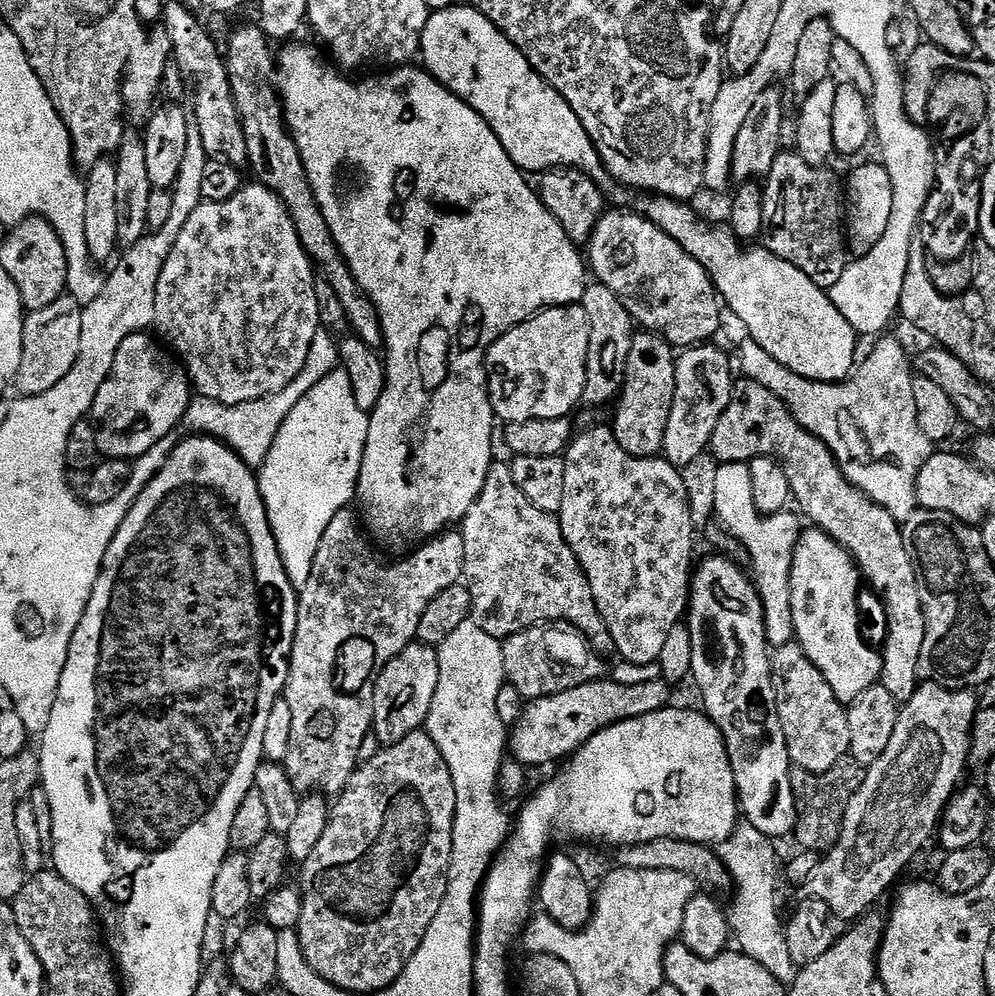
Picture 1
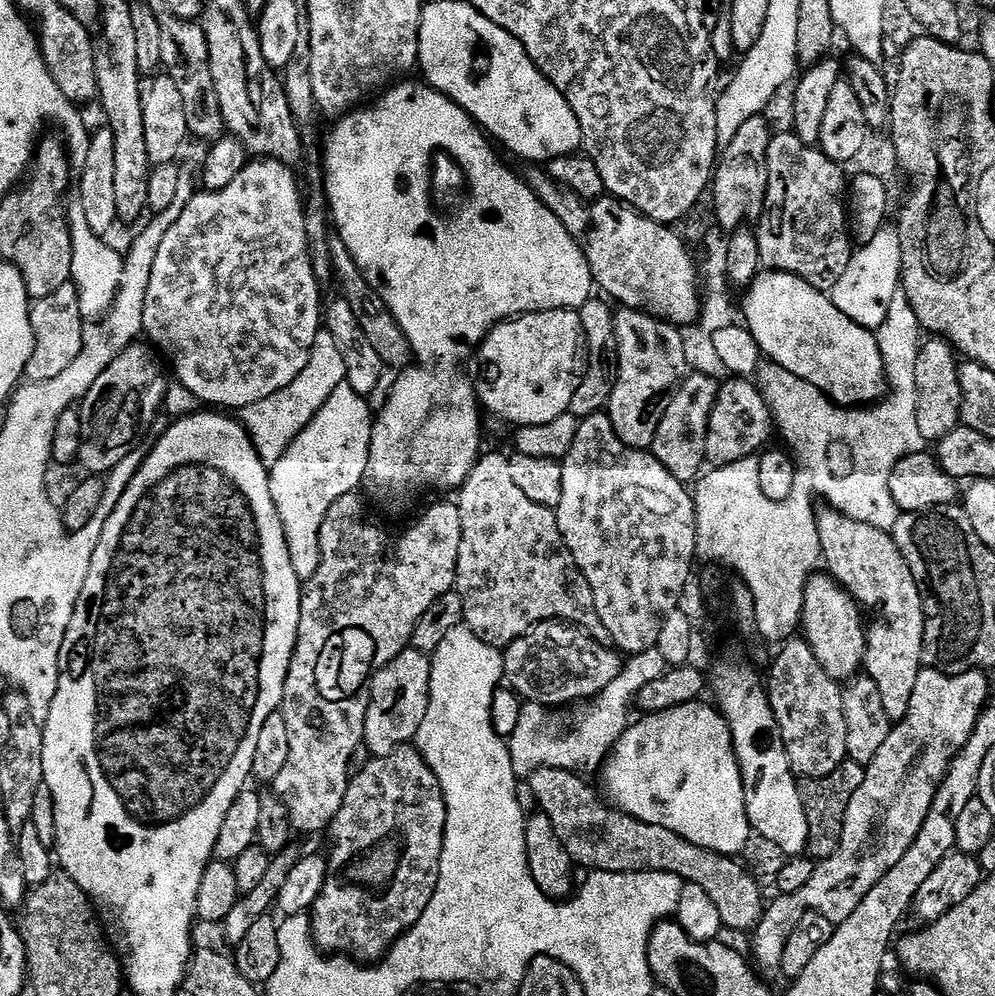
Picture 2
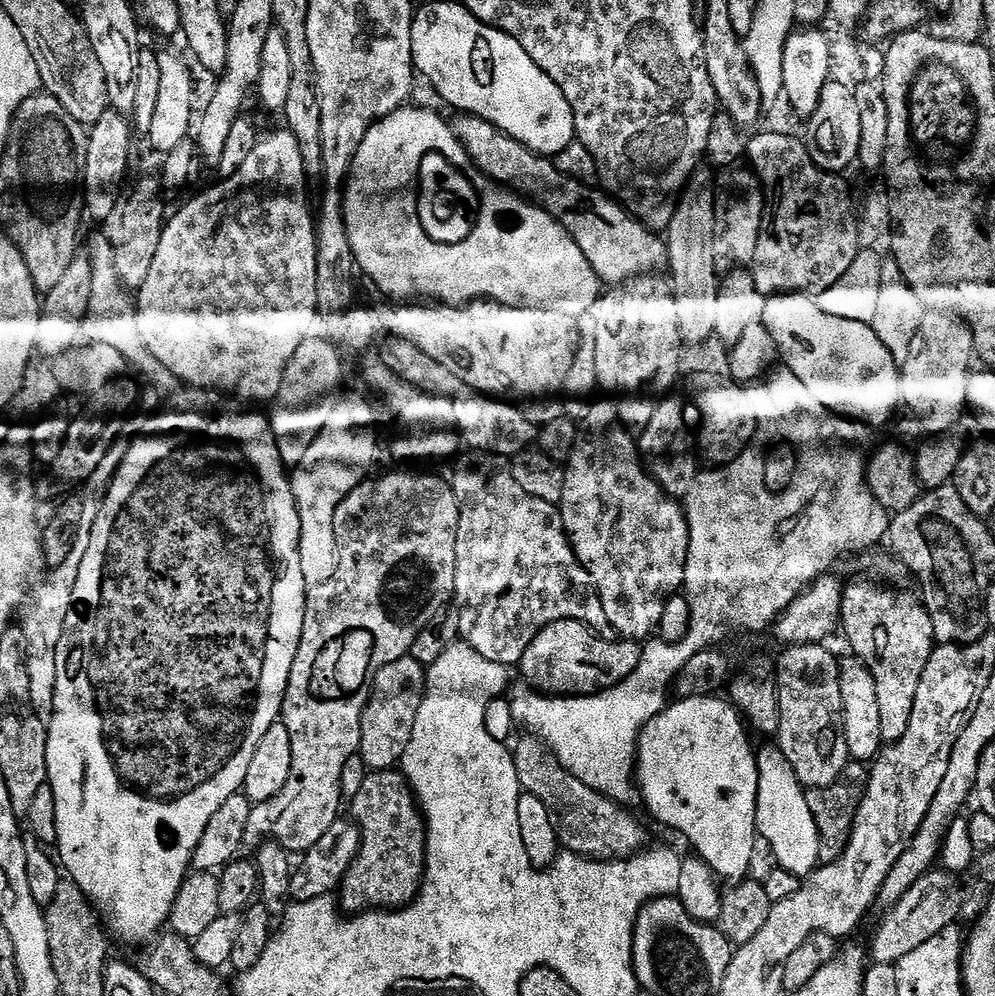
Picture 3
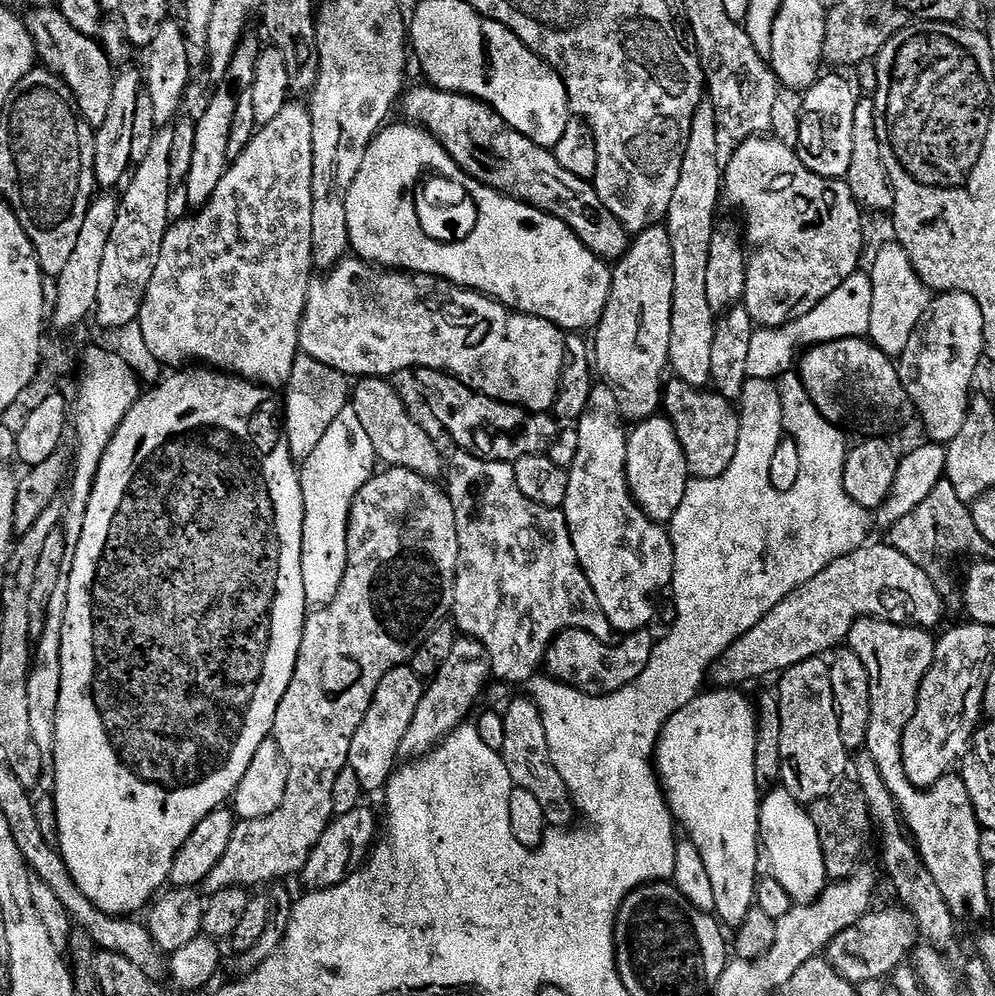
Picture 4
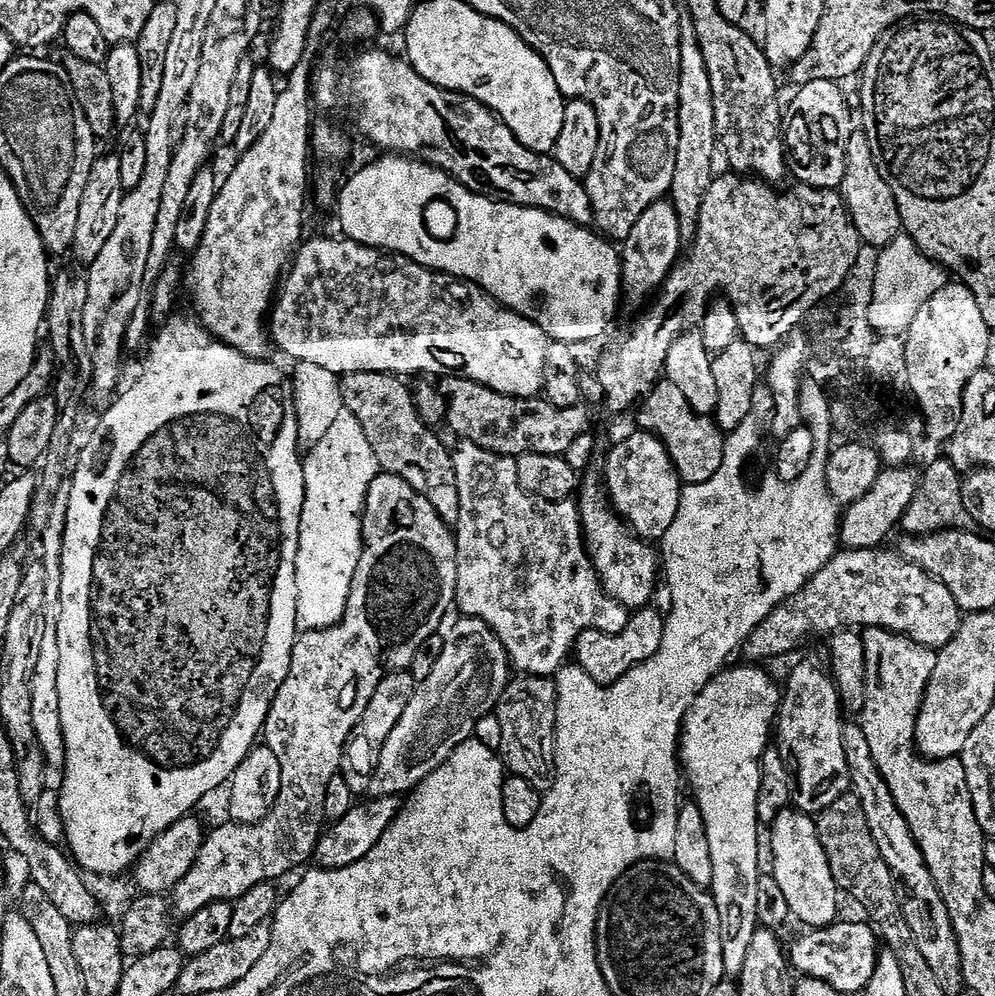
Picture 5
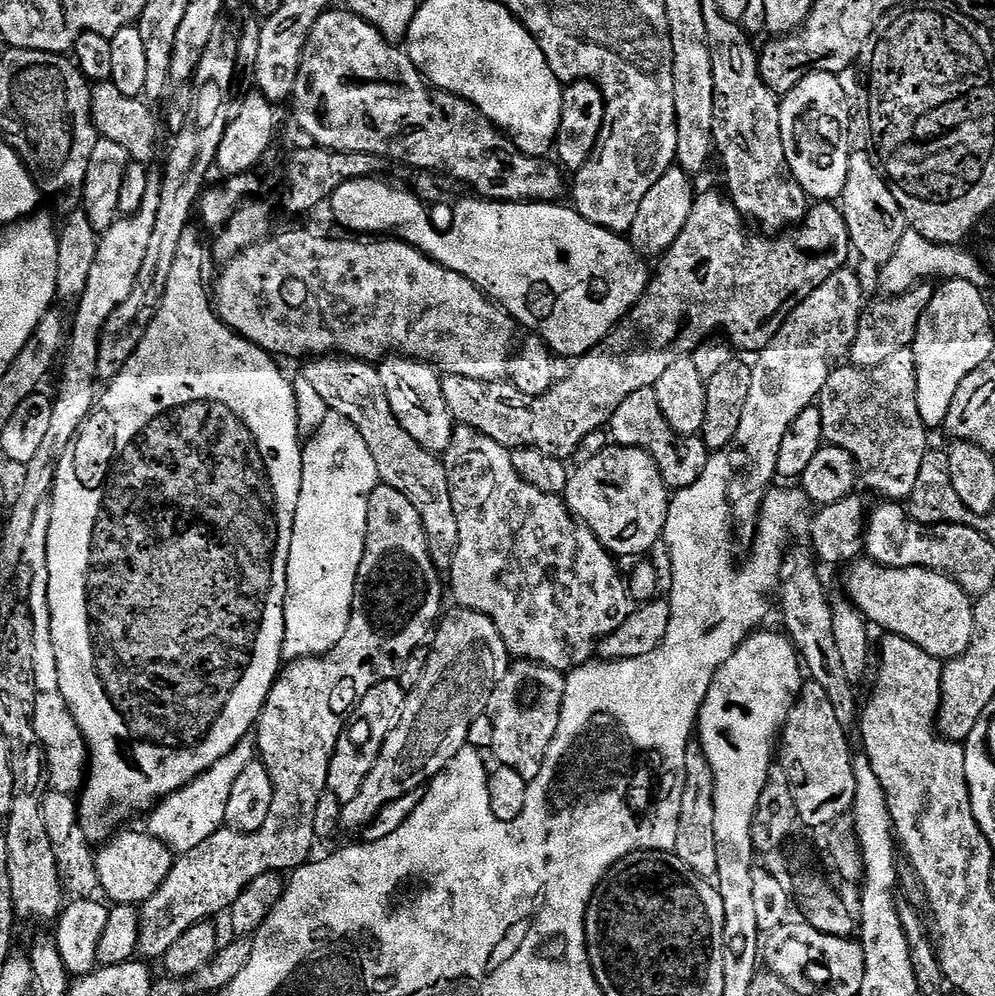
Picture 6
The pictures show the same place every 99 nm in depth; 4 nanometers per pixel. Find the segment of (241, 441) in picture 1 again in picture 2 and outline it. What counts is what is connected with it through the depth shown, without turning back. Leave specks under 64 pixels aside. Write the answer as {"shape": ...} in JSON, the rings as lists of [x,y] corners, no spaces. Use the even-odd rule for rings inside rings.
{"shape":[[[322,330],[315,336],[315,344],[311,350],[310,362],[306,369],[277,394],[264,398],[261,402],[251,403],[250,406],[239,409],[238,420],[248,432],[248,436],[255,444],[259,456],[264,463],[271,466],[277,464],[291,447],[293,441],[302,430],[312,421],[332,396],[338,386],[347,381],[346,364],[339,353],[338,344],[334,336]]]}

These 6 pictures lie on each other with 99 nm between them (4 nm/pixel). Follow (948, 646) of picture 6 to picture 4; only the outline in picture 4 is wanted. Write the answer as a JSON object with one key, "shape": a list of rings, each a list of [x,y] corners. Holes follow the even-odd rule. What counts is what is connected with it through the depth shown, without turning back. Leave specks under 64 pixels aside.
{"shape":[[[884,542],[874,544],[856,548],[850,554],[830,562],[830,566],[823,568],[817,576],[795,588],[786,598],[782,598],[782,602],[771,608],[753,628],[746,630],[746,634],[726,646],[726,650],[722,650],[722,654],[710,669],[710,680],[716,683],[713,685],[717,689],[736,690],[744,686],[740,684],[760,680],[771,672],[783,674],[790,666],[798,666],[798,662],[823,657],[847,641],[853,625],[861,618],[888,620],[892,624],[907,624],[925,630],[935,629],[935,624],[943,618],[944,612],[946,613],[946,605],[934,582],[930,582],[928,575],[918,566],[914,566],[914,562],[910,562],[910,558],[906,558],[906,554],[902,554],[897,548]]]}

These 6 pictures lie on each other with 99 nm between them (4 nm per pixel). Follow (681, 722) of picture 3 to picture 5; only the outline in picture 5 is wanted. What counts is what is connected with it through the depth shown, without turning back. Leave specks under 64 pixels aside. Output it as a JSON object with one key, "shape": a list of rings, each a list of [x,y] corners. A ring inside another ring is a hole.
{"shape":[[[744,666],[748,668],[732,668],[725,667],[718,673],[715,680],[712,680],[702,690],[702,694],[698,694],[698,698],[690,706],[690,710],[684,719],[684,726],[680,734],[680,762],[682,765],[683,775],[686,777],[686,784],[692,787],[691,799],[698,806],[698,810],[702,812],[702,822],[706,824],[706,839],[710,842],[710,858],[714,861],[714,878],[712,879],[711,893],[714,902],[718,906],[718,918],[722,926],[722,962],[724,963],[724,975],[728,978],[738,978],[742,974],[742,966],[746,963],[746,954],[750,951],[750,942],[754,939],[757,928],[760,927],[760,919],[758,918],[758,882],[762,875],[760,869],[760,831],[762,825],[758,816],[758,788],[760,780],[760,759],[763,752],[770,745],[770,737],[774,732],[774,725],[780,710],[780,698],[782,688],[779,683],[775,684],[760,666]]]}

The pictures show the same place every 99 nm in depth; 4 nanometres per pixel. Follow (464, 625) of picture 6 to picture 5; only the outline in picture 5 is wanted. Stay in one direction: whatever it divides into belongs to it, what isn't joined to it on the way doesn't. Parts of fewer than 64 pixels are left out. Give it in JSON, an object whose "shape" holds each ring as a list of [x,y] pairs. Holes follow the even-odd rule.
{"shape":[[[460,618],[453,626],[452,633],[444,636],[442,658],[438,658],[430,678],[419,681],[415,694],[406,706],[406,714],[402,714],[402,718],[398,718],[398,726],[390,730],[390,738],[386,738],[382,754],[378,758],[378,770],[374,770],[371,795],[403,797],[411,793],[413,788],[417,788],[427,776],[434,774],[434,770],[438,770],[438,766],[442,766],[442,762],[446,762],[450,754],[454,754],[454,750],[462,746],[462,742],[473,739],[478,722],[495,713],[496,704],[509,679],[508,655],[500,639],[490,630],[490,626],[486,626],[486,622],[481,620]]]}

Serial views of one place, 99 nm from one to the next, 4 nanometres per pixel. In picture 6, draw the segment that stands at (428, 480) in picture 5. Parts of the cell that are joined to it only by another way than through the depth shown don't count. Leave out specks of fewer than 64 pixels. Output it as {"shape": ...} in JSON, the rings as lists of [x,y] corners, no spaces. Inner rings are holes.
{"shape":[[[336,354],[329,355],[327,358],[312,358],[305,364],[308,365],[302,370],[302,376],[314,386],[315,392],[323,399],[328,411],[342,414],[342,418],[350,418],[350,422],[358,426],[358,434],[366,438],[366,446],[370,446],[370,454],[374,454],[374,466],[378,466],[381,481],[394,490],[406,494],[410,502],[414,502],[422,518],[422,526],[428,535],[430,558],[437,569],[451,569],[454,554],[458,550],[458,518],[454,514],[452,505],[452,485],[448,482],[448,469],[444,467],[437,453],[427,452],[425,448],[418,446],[418,442],[414,442],[414,438],[410,438],[410,434],[406,434],[406,430],[402,430],[394,410],[390,410],[390,402],[382,386],[379,367],[360,360],[341,358]]]}

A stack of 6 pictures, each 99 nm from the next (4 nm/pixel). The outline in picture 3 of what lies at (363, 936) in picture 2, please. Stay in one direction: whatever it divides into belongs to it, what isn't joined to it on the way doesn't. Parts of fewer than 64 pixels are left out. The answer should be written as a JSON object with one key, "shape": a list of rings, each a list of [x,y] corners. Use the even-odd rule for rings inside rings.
{"shape":[[[369,771],[356,797],[350,800],[351,819],[360,829],[360,849],[338,888],[338,904],[345,913],[359,914],[369,910],[396,910],[412,903],[420,894],[426,867],[426,829],[412,787],[399,771]]]}

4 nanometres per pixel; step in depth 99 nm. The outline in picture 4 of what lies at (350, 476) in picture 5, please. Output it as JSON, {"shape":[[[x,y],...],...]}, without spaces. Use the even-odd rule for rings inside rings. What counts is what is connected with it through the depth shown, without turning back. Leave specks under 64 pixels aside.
{"shape":[[[350,410],[341,412],[336,420],[330,422],[329,429],[318,442],[313,453],[303,461],[299,469],[302,498],[304,499],[304,537],[302,538],[302,586],[309,605],[323,606],[332,600],[338,592],[338,586],[344,577],[348,565],[348,514],[352,501],[362,490],[366,481],[372,479],[378,468],[378,457],[370,442],[370,434],[362,430],[358,414]]]}

